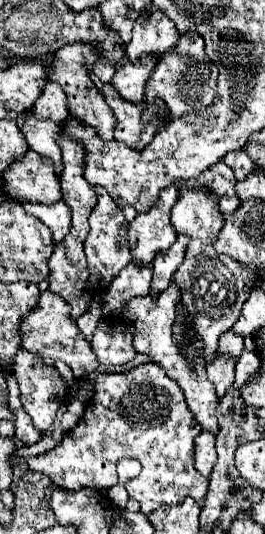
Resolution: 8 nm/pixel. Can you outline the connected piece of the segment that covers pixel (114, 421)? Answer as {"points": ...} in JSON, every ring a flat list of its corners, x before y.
{"points":[[145,362,129,372,95,376,95,396,87,402,77,426,65,432,63,440,49,452,27,458,31,470,51,478,65,490,105,490,117,484,115,464,121,458,135,458,143,470,125,484,131,498,141,504,143,514,155,512,161,504,179,504,187,496,201,502,207,492,207,478,195,470,193,446,201,434,183,392,157,362]]}

